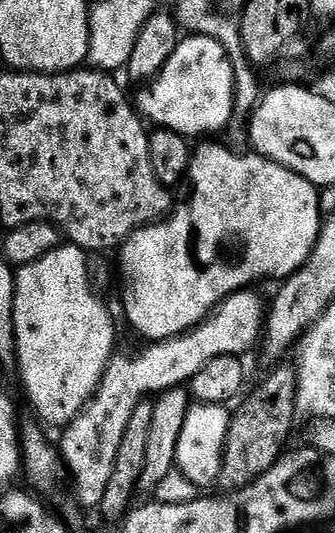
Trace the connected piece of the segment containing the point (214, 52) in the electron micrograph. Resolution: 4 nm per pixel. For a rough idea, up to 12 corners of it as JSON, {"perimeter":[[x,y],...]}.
{"perimeter":[[191,34],[140,90],[152,127],[219,136],[234,104],[235,63]]}

